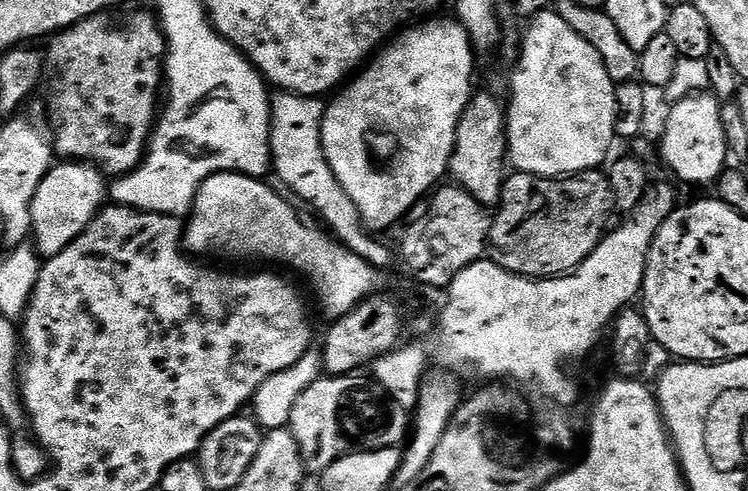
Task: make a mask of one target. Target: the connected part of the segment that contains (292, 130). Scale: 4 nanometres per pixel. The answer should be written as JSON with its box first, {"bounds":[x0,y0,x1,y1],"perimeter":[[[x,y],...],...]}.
{"bounds":[270,90,376,257],"perimeter":[[[280,90],[271,97],[270,103],[274,172],[290,186],[297,201],[305,200],[324,219],[323,227],[343,247],[349,248],[354,254],[367,257],[368,252],[375,250],[376,244],[368,240],[369,233],[360,219],[358,206],[354,206],[350,194],[342,190],[342,182],[338,182],[334,170],[330,170],[330,162],[322,146],[320,122],[324,120],[325,101],[315,96],[300,96],[296,92]]]}

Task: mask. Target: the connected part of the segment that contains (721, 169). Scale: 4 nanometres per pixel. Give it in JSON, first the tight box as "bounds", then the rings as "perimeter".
{"bounds":[660,94,730,185],"perimeter":[[[697,94],[687,96],[685,100],[680,100],[671,105],[667,110],[668,121],[664,124],[664,138],[660,142],[660,156],[664,159],[664,164],[681,180],[684,184],[712,184],[715,185],[720,177],[724,175],[726,168],[724,164],[730,160],[729,153],[721,150],[716,153],[716,140],[720,146],[726,145],[726,134],[722,130],[722,114],[720,113],[721,101],[711,94]]]}

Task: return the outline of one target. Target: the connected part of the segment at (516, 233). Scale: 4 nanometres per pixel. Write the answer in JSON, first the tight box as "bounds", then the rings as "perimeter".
{"bounds":[488,171,613,280],"perimeter":[[[513,171],[504,181],[504,192],[500,195],[498,205],[500,213],[492,216],[492,229],[488,235],[490,259],[507,272],[527,276],[530,280],[567,276],[575,272],[583,260],[590,258],[592,251],[604,239],[609,227],[608,211],[613,211],[613,208],[612,187],[603,171],[578,172],[574,176],[559,178],[531,176],[525,172]]]}

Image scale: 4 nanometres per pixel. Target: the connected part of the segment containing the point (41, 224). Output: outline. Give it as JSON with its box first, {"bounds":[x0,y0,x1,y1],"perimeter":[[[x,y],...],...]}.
{"bounds":[32,162,106,258],"perimeter":[[[87,162],[57,163],[52,171],[44,177],[44,181],[40,183],[40,189],[36,192],[36,197],[32,203],[32,232],[34,233],[34,240],[36,236],[37,245],[35,244],[35,247],[38,249],[39,255],[47,258],[66,250],[66,246],[70,246],[70,242],[74,242],[74,238],[81,236],[86,230],[86,226],[90,226],[92,219],[96,217],[101,208],[105,207],[105,204],[106,177],[99,168]]]}

